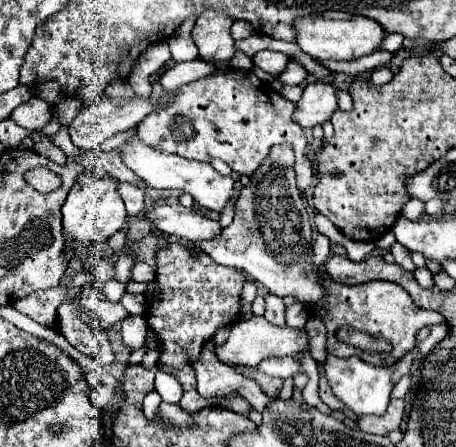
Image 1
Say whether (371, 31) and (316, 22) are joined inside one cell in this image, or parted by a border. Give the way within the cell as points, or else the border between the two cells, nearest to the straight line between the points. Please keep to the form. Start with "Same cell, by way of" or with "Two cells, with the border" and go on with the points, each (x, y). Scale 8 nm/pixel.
Same cell, by way of (345, 26)

